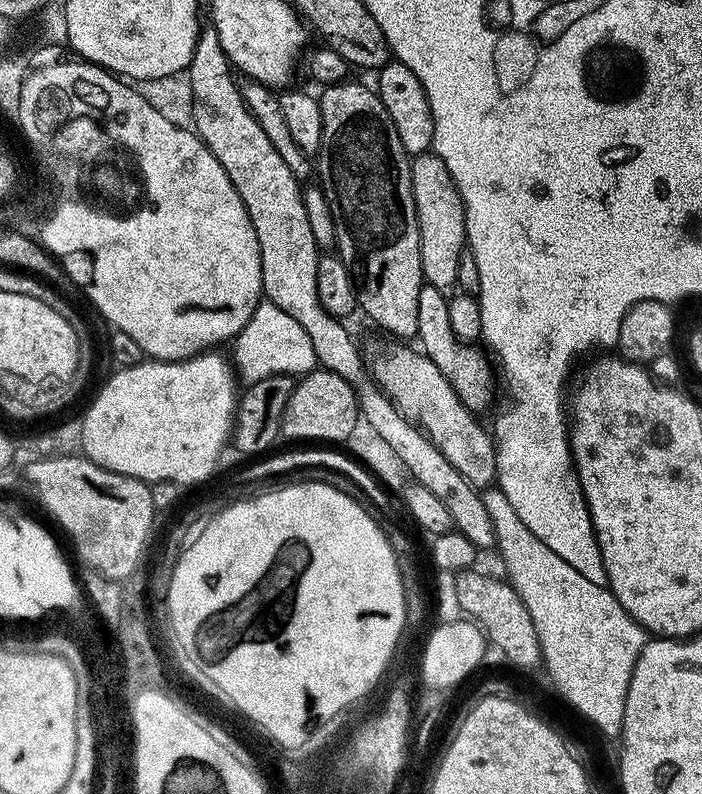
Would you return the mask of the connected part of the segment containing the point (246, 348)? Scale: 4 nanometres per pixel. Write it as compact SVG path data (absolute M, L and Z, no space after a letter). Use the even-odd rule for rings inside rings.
M267 298L261 299L250 322L246 322L244 329L236 337L234 347L234 368L245 385L256 384L262 378L270 378L274 374L299 378L317 371L318 368L310 334L306 334L302 325L295 318L290 318L286 310Z

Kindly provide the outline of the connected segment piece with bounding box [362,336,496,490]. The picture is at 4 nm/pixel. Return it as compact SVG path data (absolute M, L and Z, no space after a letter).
M372 336L368 341L363 341L362 355L365 365L370 373L371 379L379 387L383 388L386 395L391 398L392 403L400 409L400 415L408 417L422 429L424 435L429 436L446 454L446 462L458 470L466 479L478 489L485 489L496 484L496 442L493 435L479 424L477 413L472 412L460 400L458 394L451 388L451 383L438 370L438 367L430 358L420 350L407 348L409 346L404 342L397 342L392 338L383 338Z

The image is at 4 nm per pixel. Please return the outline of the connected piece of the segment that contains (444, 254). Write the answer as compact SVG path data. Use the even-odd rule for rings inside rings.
M429 150L411 157L412 161L412 193L420 231L420 257L422 258L422 274L425 285L435 288L451 298L457 295L458 258L462 258L462 250L466 246L466 214L462 194L446 168L446 162Z

